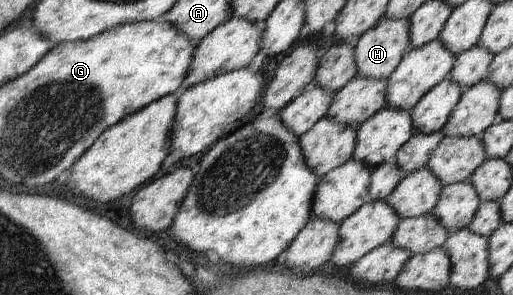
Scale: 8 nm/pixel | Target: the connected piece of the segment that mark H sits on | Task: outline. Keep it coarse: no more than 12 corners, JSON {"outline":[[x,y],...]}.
{"outline":[[382,17],[354,42],[360,78],[388,80],[409,48],[409,18]]}

